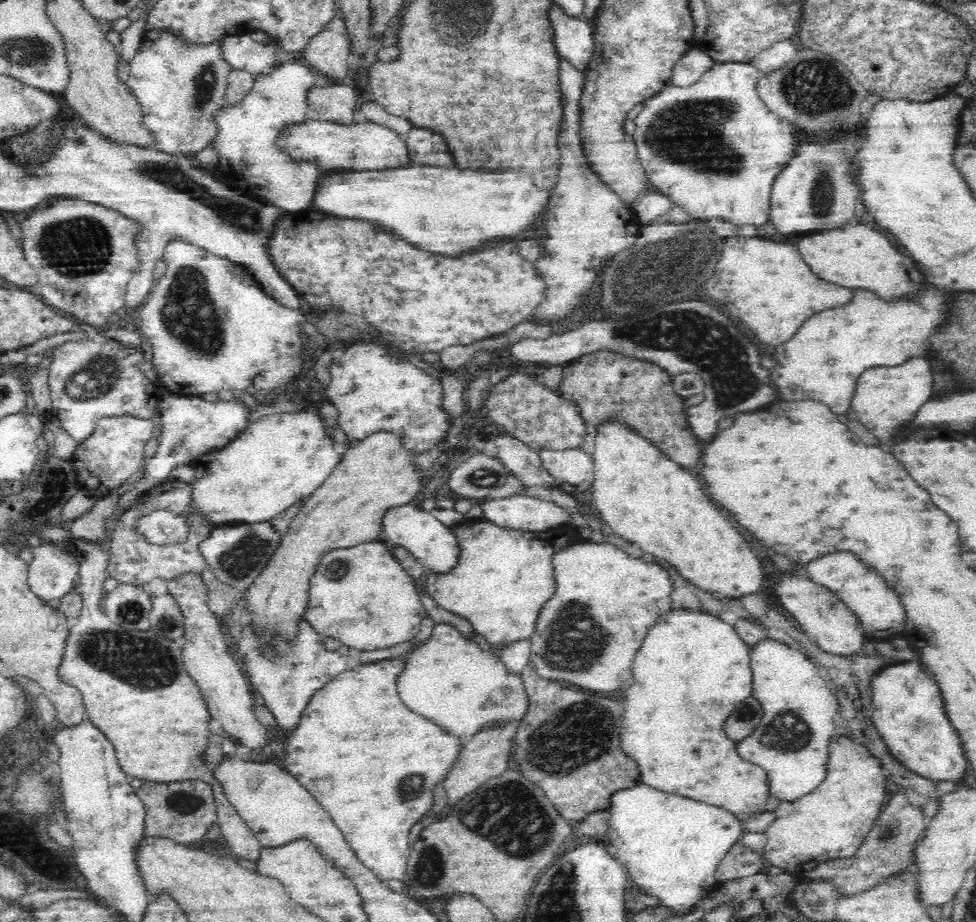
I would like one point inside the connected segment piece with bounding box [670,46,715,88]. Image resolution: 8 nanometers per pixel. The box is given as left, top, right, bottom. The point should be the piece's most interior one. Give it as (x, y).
(695, 63)

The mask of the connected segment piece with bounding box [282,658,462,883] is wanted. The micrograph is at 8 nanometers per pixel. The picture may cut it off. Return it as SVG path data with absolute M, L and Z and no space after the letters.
M385 659L360 665L337 674L306 705L295 730L289 734L284 768L310 790L340 828L356 858L372 869L383 882L405 875L410 854L410 832L434 808L434 786L444 780L457 759L462 741L440 726L412 714L398 702L396 674L403 669L403 660Z

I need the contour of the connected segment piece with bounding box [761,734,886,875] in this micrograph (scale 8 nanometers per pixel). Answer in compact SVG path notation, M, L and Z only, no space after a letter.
M834 734L828 747L828 762L825 762L825 779L810 794L799 799L781 800L775 808L775 820L763 832L767 843L761 854L763 859L792 874L801 875L814 870L819 864L837 859L851 858L864 840L868 828L872 828L874 819L880 814L882 802L886 797L886 776L881 764L869 750L848 736Z

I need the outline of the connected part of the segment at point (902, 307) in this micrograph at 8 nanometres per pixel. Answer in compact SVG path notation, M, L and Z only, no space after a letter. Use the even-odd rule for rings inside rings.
M928 284L928 290L920 293L914 301L896 302L884 302L869 290L853 289L852 298L844 306L812 314L788 342L784 342L780 348L774 348L770 354L778 364L770 370L770 380L778 390L778 398L824 402L834 414L844 414L850 408L856 379L865 370L879 366L898 366L912 355L927 358L927 336L945 319L949 301L944 296L948 290L940 292L930 286Z

